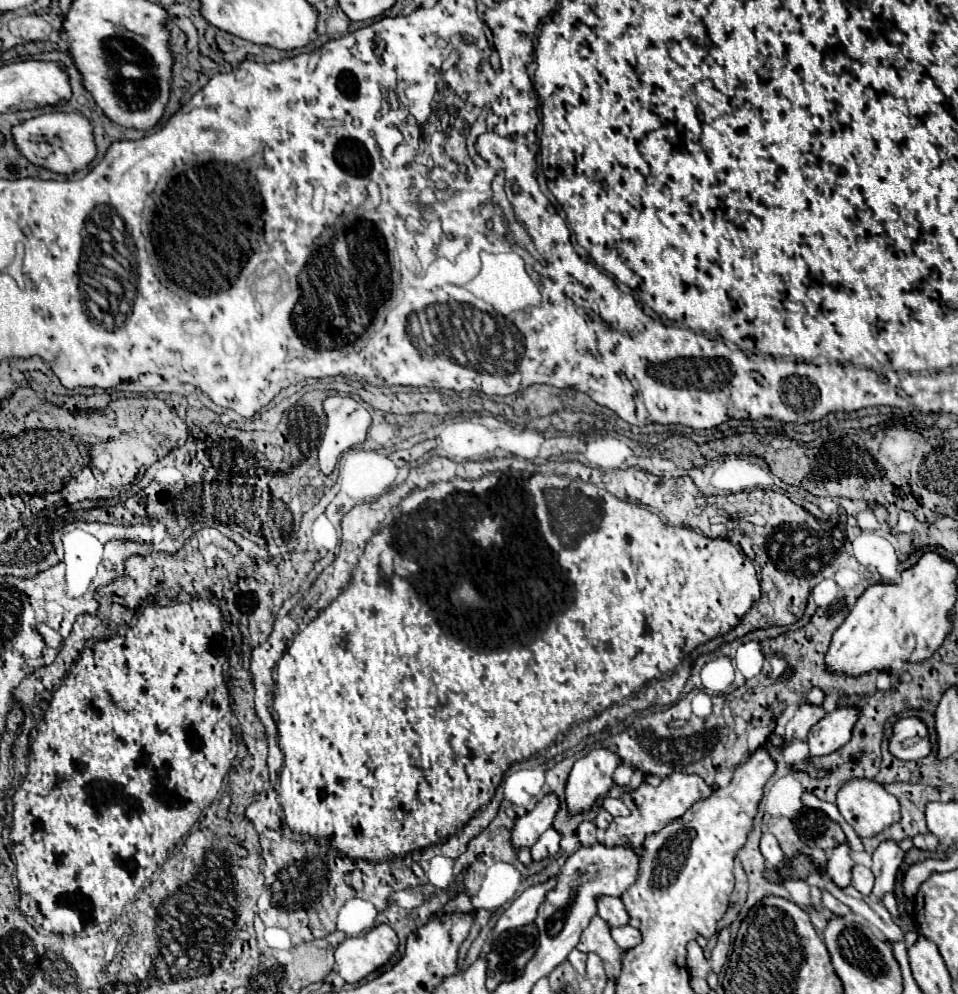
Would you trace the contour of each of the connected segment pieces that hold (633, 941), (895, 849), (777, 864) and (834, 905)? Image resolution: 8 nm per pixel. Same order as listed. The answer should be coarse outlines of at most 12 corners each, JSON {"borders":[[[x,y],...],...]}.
{"borders":[[[624,925],[612,927],[612,939],[626,951],[636,947],[640,931]],[[886,839],[872,853],[872,893],[882,899],[894,889],[904,851]],[[770,831],[760,839],[760,851],[770,867],[786,865],[784,853]],[[822,891],[822,903],[834,915],[850,915],[852,909],[832,893]]]}

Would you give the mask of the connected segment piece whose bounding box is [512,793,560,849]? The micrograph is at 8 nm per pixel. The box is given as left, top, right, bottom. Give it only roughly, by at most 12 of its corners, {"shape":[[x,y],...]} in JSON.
{"shape":[[548,793],[530,813],[516,819],[512,845],[532,847],[560,811]]}

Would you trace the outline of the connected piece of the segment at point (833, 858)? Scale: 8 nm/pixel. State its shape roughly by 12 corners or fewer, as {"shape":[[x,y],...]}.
{"shape":[[844,841],[830,851],[828,875],[838,887],[850,885],[852,847]]}

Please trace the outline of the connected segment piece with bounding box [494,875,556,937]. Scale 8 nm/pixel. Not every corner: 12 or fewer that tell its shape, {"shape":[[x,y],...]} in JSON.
{"shape":[[556,875],[528,887],[500,915],[494,937],[534,923]]}

